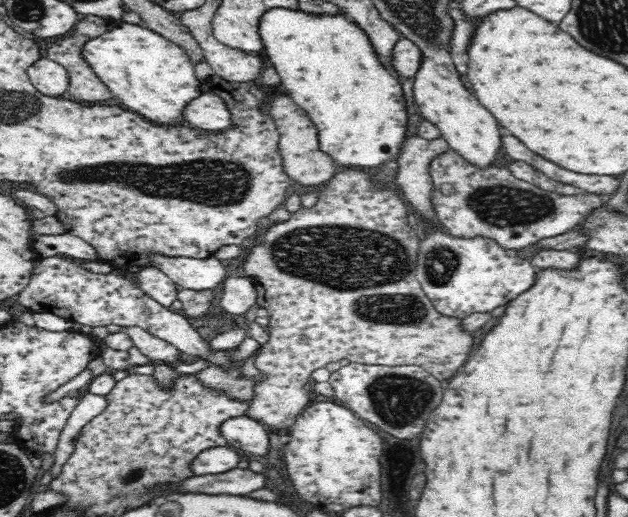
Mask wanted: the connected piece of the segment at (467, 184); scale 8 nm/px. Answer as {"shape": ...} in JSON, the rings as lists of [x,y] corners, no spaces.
{"shape":[[[451,148],[436,156],[429,165],[433,181],[432,203],[440,224],[453,237],[485,237],[495,239],[503,249],[523,249],[552,236],[563,234],[583,222],[591,210],[605,203],[605,198],[597,193],[579,192],[575,195],[554,193],[533,183],[515,178],[508,168],[472,165]]]}

